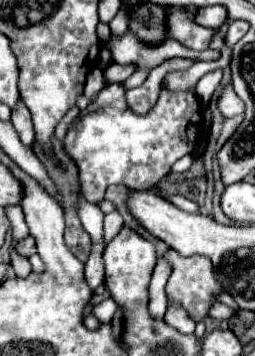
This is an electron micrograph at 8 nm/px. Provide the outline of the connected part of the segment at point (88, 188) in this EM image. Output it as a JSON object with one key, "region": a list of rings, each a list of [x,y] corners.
{"region":[[[110,84],[106,90],[102,90],[94,102],[88,104],[88,108],[80,110],[80,116],[76,124],[72,124],[62,140],[64,152],[74,160],[78,166],[78,182],[80,190],[86,200],[92,204],[100,202],[104,198],[108,184],[124,184],[126,188],[140,188],[150,190],[154,188],[172,168],[176,160],[180,160],[184,154],[192,154],[192,144],[202,136],[202,114],[200,114],[200,126],[192,122],[192,114],[200,112],[200,104],[194,92],[170,92],[160,90],[160,98],[150,110],[150,114],[140,116],[134,114],[126,106],[126,88],[120,84]]]}

